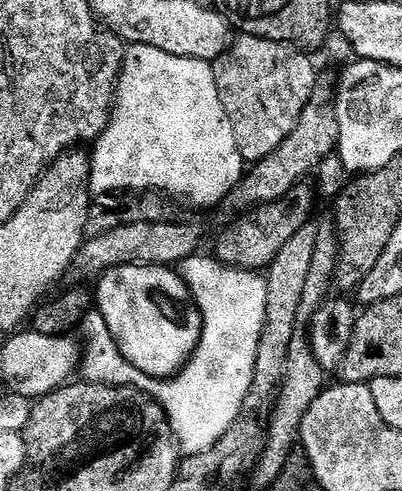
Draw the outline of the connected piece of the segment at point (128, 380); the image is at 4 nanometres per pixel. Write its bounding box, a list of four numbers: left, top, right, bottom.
[81,252,267,455]

